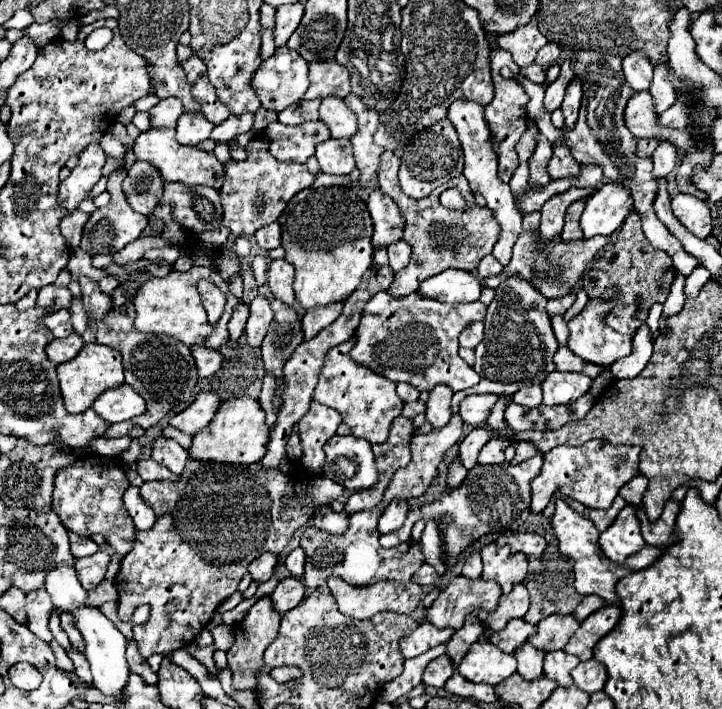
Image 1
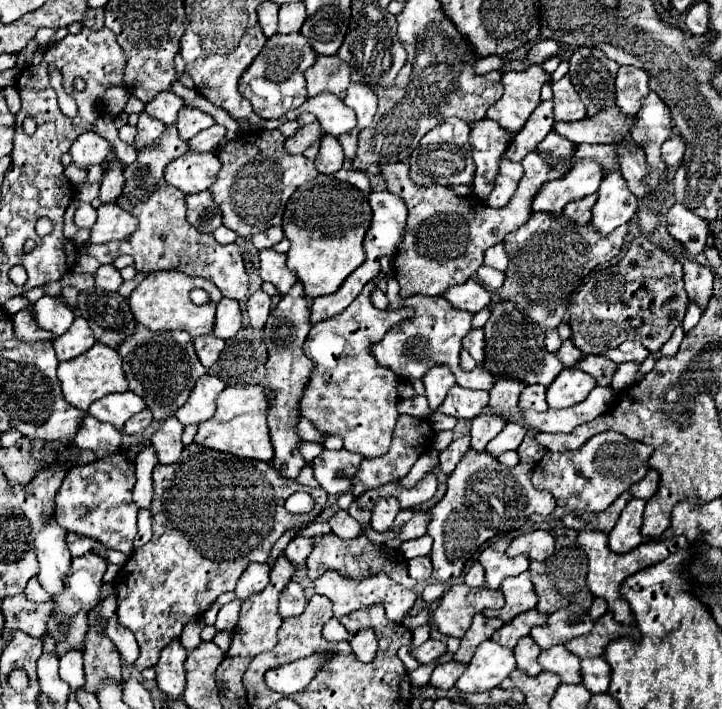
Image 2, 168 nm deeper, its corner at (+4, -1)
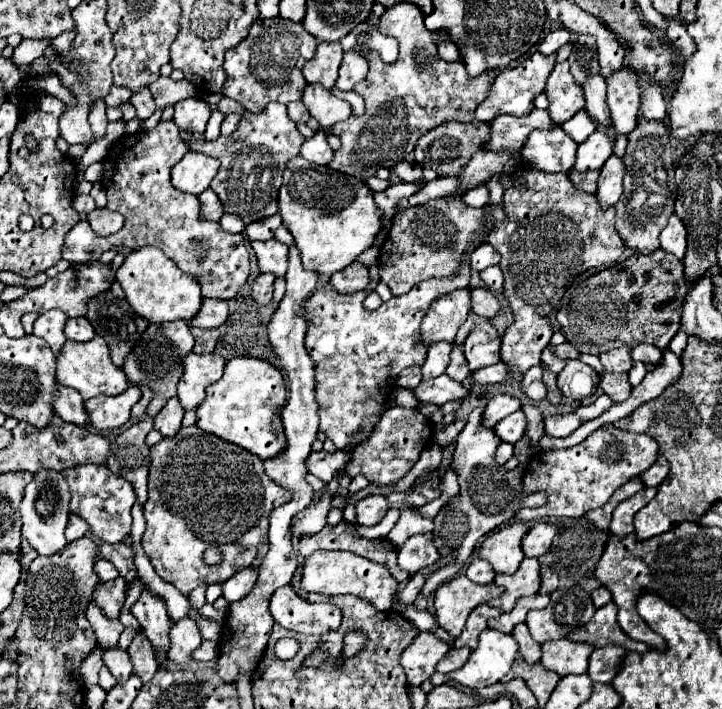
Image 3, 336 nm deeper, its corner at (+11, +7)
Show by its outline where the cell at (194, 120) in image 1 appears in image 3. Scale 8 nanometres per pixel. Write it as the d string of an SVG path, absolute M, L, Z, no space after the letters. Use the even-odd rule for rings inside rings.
M187 98L175 104L175 124L185 130L185 132L195 132L201 134L205 132L205 124L211 116L211 108L207 102L199 100L199 98Z

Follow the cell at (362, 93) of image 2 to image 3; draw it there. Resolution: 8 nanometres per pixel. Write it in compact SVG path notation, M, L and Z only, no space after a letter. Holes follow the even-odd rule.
M347 50L343 54L343 62L341 62L341 68L339 68L339 78L337 78L335 88L339 88L339 90L351 90L357 82L365 80L367 70L369 70L367 60L359 52Z

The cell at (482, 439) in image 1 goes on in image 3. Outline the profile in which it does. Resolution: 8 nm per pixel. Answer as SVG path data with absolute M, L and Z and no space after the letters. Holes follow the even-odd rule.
M499 394L495 396L493 400L489 400L487 408L485 408L485 414L483 414L483 424L487 426L495 426L499 420L503 420L505 416L517 412L521 408L521 402L515 398L515 396L509 396L509 394Z

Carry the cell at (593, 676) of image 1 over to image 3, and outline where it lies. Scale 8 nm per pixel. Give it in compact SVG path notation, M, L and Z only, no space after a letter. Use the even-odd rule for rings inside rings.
M607 644L605 648L595 648L595 652L589 658L589 678L593 682L605 682L611 684L617 676L617 670L621 670L623 658L627 656L627 650L617 644Z

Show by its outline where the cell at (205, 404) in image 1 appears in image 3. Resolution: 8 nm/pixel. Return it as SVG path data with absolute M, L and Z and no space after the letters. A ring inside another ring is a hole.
M187 354L183 360L183 376L177 386L179 402L185 410L197 408L205 400L205 388L223 374L225 360L217 354Z

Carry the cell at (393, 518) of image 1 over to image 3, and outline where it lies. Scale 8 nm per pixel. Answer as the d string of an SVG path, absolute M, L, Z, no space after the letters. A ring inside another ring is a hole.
M367 496L355 504L355 522L361 526L375 526L389 510L385 496Z

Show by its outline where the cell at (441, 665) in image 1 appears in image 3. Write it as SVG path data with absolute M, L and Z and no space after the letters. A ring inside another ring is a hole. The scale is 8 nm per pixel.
M451 648L447 654L445 654L445 658L437 664L437 672L443 672L443 674L451 674L451 672L455 672L455 670L459 670L459 668L463 668L463 664L469 660L469 654L471 654L471 650L469 648Z

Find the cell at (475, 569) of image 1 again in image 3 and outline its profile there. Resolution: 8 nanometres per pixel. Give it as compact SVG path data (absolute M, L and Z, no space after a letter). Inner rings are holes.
M475 558L469 566L467 566L467 578L473 580L475 584L489 584L495 580L495 572L493 568L487 564L487 560L481 560L481 558Z

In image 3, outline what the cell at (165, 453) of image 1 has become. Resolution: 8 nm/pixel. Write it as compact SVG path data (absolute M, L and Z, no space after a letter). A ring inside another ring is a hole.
M177 396L171 398L163 410L155 416L155 430L159 430L163 436L173 436L173 432L177 432L177 428L181 428L181 420L183 420L185 410L181 408Z

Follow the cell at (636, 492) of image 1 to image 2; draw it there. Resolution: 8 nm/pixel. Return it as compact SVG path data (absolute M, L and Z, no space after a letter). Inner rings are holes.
M648 470L648 476L644 476L644 480L640 480L640 484L634 484L630 488L632 498L642 498L648 500L658 488L658 472L656 470Z

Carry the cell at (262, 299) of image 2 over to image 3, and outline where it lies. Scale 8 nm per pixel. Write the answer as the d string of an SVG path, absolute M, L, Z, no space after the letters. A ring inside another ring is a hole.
M259 274L253 282L253 300L261 306L261 304L269 304L273 300L273 282L275 276L273 274Z

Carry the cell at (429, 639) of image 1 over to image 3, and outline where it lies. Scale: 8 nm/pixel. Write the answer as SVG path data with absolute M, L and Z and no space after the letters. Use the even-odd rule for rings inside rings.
M421 632L401 656L401 666L407 674L409 686L419 686L431 678L437 662L449 652L447 642L435 638L431 632Z

